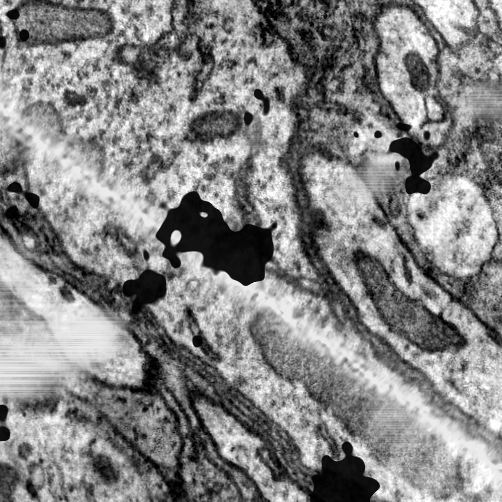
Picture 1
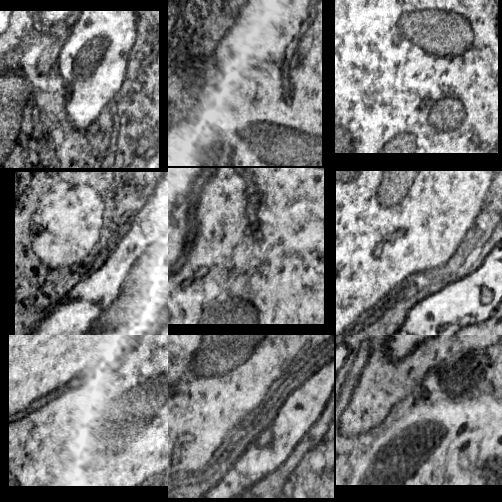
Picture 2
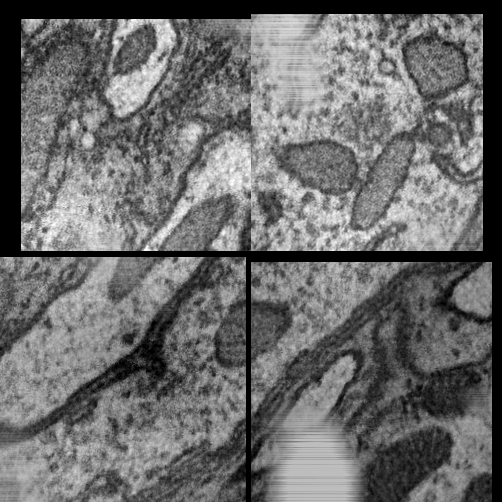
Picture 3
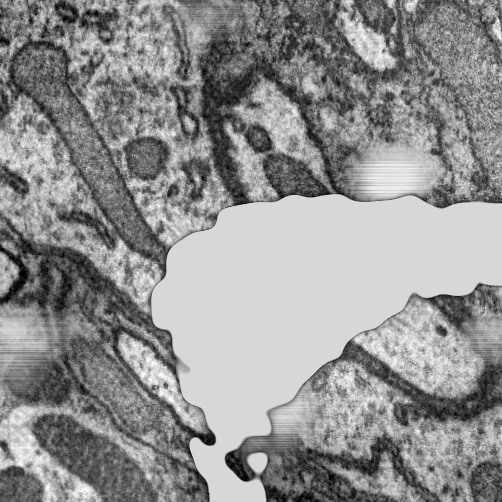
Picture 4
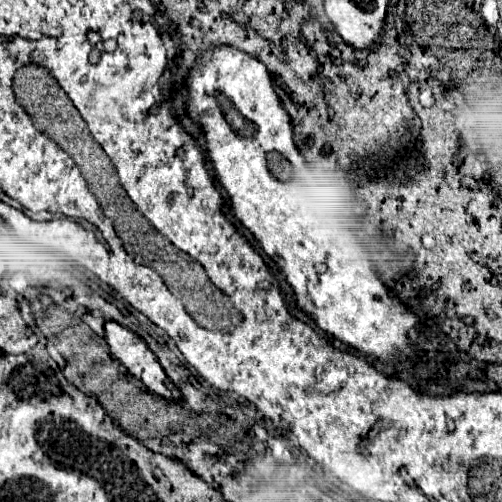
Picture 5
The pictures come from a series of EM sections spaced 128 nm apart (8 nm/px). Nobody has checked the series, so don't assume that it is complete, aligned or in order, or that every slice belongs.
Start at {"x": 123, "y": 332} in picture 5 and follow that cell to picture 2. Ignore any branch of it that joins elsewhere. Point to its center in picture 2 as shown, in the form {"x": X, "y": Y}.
{"x": 304, "y": 407}

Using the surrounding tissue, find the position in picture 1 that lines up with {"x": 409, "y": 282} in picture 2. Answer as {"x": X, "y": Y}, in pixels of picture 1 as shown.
{"x": 95, "y": 275}

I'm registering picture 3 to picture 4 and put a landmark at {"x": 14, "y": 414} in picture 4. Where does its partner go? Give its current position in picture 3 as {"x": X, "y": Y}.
{"x": 477, "y": 425}

